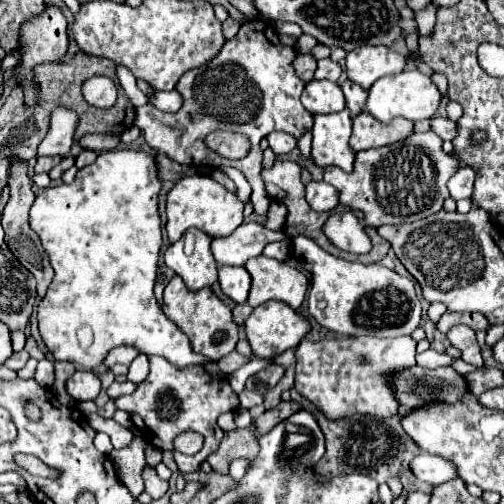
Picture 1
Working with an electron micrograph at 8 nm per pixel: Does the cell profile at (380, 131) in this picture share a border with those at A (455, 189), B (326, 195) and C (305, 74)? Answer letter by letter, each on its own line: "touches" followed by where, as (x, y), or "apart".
A: apart
B: apart
C: apart

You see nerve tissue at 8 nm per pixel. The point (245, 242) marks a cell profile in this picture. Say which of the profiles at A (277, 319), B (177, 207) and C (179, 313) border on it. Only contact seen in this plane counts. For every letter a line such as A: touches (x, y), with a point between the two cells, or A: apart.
A: apart
B: touches (229, 232)
C: apart

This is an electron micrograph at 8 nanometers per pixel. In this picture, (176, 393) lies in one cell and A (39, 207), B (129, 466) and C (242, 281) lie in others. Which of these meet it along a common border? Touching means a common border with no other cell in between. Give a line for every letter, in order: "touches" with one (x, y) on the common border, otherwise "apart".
A: touches (172, 363)
B: touches (144, 439)
C: apart

